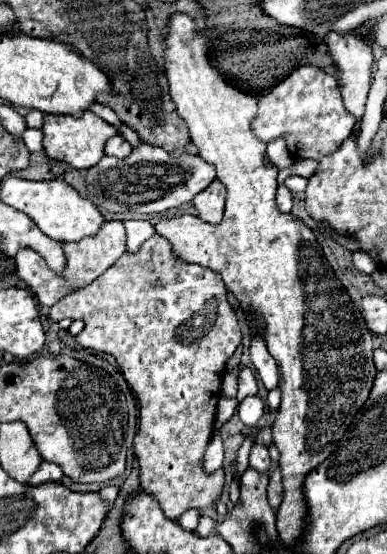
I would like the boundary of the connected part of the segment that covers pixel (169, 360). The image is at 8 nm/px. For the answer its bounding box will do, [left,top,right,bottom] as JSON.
[50,235,242,519]

